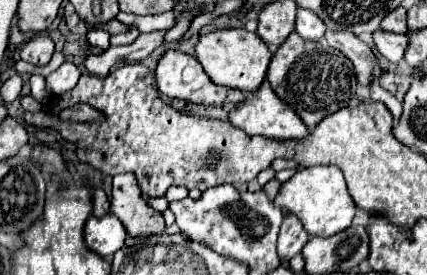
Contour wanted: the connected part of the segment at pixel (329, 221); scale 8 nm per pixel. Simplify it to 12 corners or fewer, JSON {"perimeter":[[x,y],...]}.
{"perimeter":[[336,166],[298,170],[274,204],[310,236],[352,224],[356,204]]}

